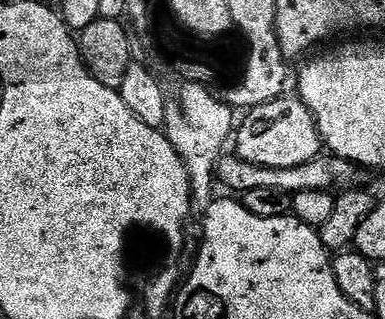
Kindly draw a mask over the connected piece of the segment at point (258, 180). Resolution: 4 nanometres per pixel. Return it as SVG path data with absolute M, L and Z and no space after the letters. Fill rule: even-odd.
M225 154L220 157L216 165L216 179L222 187L223 185L227 186L235 191L235 194L242 194L249 190L258 190L259 188L281 190L282 192L292 194L301 190L325 190L332 194L338 194L346 192L360 183L360 165L354 159L348 158L343 154L327 155L331 156L320 154L301 166L270 168L269 166L257 166L251 162L245 162L237 154Z

